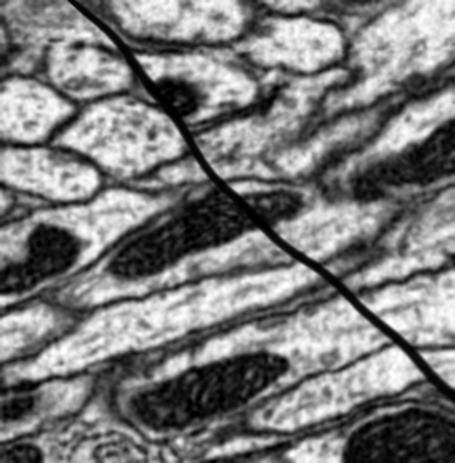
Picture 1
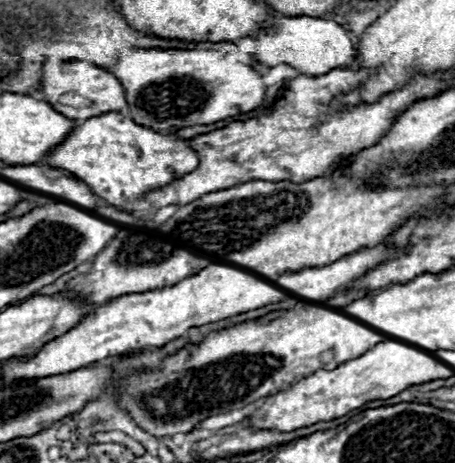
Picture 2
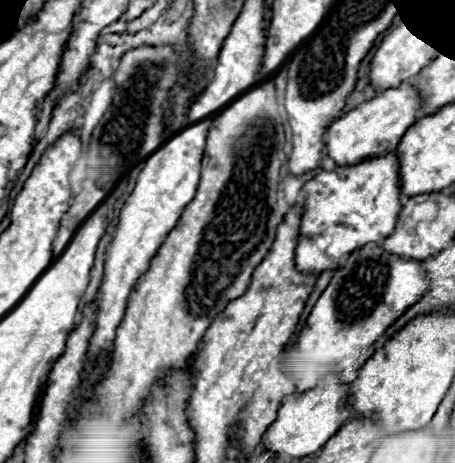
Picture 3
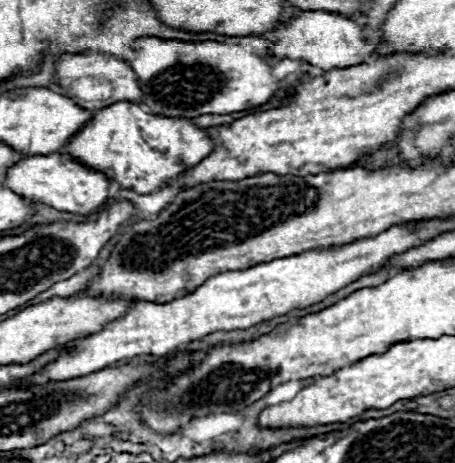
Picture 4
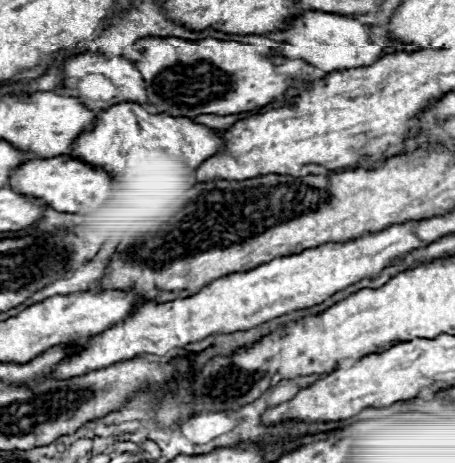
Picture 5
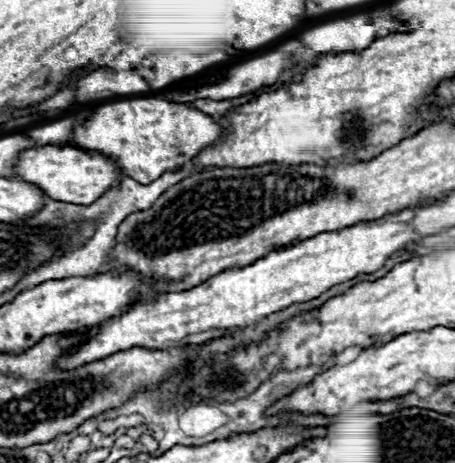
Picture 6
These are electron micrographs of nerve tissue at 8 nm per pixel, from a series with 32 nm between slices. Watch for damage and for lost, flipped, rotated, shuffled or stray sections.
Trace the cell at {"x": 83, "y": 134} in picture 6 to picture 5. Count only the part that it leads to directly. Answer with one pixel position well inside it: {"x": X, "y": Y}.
{"x": 145, "y": 152}

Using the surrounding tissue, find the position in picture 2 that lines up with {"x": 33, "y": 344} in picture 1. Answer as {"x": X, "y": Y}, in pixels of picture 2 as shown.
{"x": 31, "y": 341}

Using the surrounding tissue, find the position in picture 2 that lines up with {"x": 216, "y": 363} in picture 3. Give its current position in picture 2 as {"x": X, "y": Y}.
{"x": 331, "y": 150}

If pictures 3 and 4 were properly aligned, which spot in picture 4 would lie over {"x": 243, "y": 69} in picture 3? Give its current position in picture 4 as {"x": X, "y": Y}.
{"x": 95, "y": 343}

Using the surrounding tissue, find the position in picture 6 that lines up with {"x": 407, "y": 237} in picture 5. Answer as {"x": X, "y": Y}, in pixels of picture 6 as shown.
{"x": 403, "y": 229}

